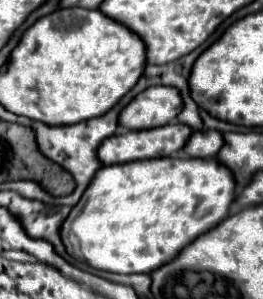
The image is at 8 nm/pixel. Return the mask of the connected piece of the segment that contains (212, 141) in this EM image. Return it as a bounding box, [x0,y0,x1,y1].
[184,128,222,158]

